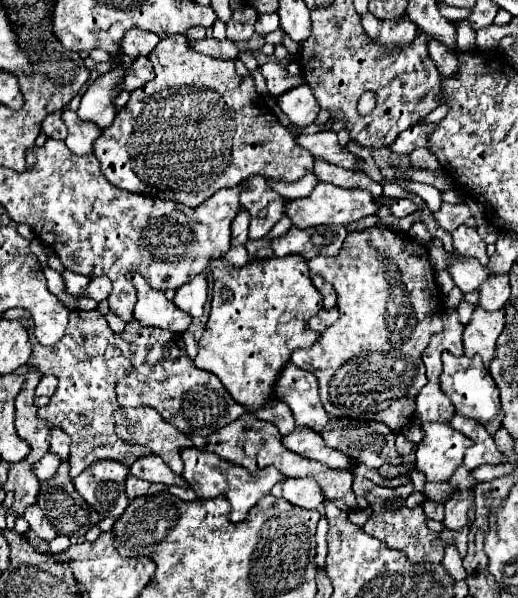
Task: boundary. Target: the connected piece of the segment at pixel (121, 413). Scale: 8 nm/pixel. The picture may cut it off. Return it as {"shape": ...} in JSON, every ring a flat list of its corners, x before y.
{"shape":[[118,408,114,412,114,426,116,426,116,434,120,436,120,440,124,440,128,444,148,446,154,454,158,454,172,468,172,472,182,474,184,464,180,458,180,450,186,446,192,446,192,440,186,434,180,434,156,410,152,410,152,408]]}

